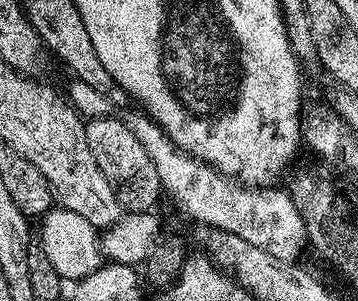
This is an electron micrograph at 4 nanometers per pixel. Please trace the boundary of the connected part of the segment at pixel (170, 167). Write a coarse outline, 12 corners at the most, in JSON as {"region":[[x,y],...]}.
{"region":[[73,79],[83,119],[117,113],[186,216],[297,263],[308,231],[285,189],[194,159],[135,105]]}

